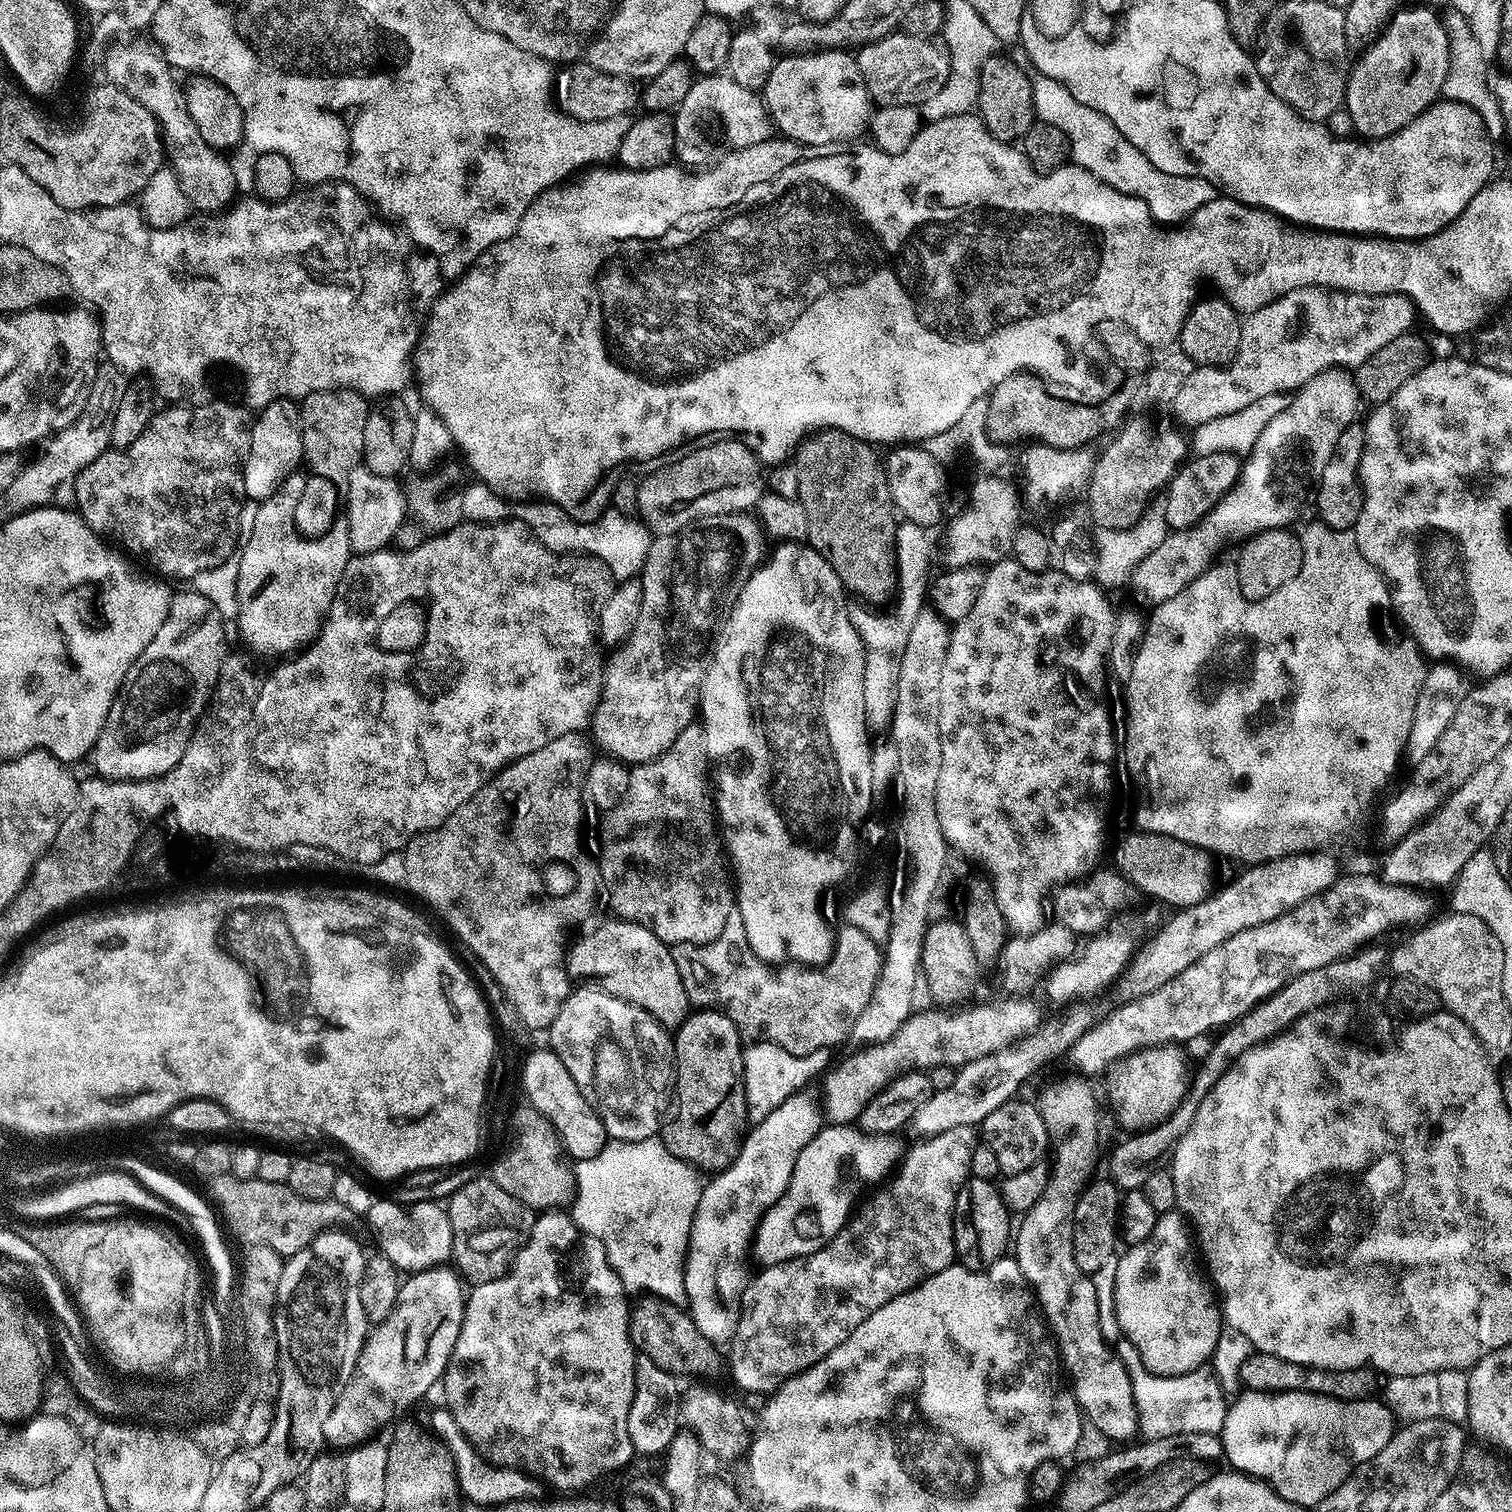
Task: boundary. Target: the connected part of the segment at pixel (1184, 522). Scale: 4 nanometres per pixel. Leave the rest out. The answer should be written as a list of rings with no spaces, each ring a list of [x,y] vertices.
[[[1234,452],[1193,455],[1191,459],[1172,472],[1163,493],[1162,513],[1167,527],[1172,530],[1191,528],[1199,523],[1224,495],[1236,487],[1242,471],[1241,457]]]

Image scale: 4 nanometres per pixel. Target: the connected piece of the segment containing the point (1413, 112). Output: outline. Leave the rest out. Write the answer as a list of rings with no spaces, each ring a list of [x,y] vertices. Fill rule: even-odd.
[[[1408,8],[1405,12],[1399,12],[1389,19],[1380,37],[1359,53],[1357,60],[1360,61],[1351,65],[1346,76],[1343,107],[1346,112],[1348,108],[1348,116],[1353,126],[1361,132],[1359,135],[1369,141],[1392,136],[1437,103],[1442,96],[1444,75],[1448,72],[1448,34],[1441,17],[1436,17],[1428,8]]]

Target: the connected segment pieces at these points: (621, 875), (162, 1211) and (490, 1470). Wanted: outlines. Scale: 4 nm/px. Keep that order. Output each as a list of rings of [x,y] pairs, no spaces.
[[[693,722],[674,738],[674,742],[656,760],[649,764],[641,764],[631,769],[628,784],[620,794],[620,799],[607,809],[608,817],[600,828],[600,852],[598,848],[598,863],[600,866],[600,883],[603,895],[608,895],[608,904],[613,908],[615,915],[622,920],[629,920],[631,924],[646,926],[665,944],[709,944],[726,926],[734,916],[734,884],[730,879],[730,864],[726,859],[726,848],[722,843],[721,833],[718,831],[718,816],[714,811],[714,796],[710,791],[710,761],[706,742],[704,741],[704,730],[699,723]]]
[[[97,1172],[96,1175],[78,1177],[61,1183],[51,1190],[41,1191],[39,1194],[33,1196],[36,1197],[29,1202],[28,1212],[33,1216],[29,1217],[36,1222],[56,1222],[61,1218],[68,1218],[73,1214],[83,1213],[86,1208],[94,1204],[116,1203],[123,1206],[125,1209],[137,1208],[140,1212],[149,1212],[149,1214],[153,1216],[151,1219],[155,1221],[177,1245],[187,1250],[192,1250],[197,1245],[197,1238],[195,1234],[192,1233],[190,1222],[187,1221],[186,1214],[176,1209],[170,1203],[163,1201],[157,1194],[151,1193],[146,1186],[140,1184],[139,1181],[132,1176],[131,1172]]]
[[[440,1406],[440,1409],[432,1416],[432,1424],[435,1435],[447,1444],[448,1453],[452,1455],[452,1461],[456,1464],[456,1482],[460,1486],[465,1501],[473,1500],[476,1504],[495,1506],[506,1504],[511,1500],[539,1501],[545,1495],[543,1494],[546,1492],[545,1485],[533,1476],[528,1476],[524,1472],[516,1472],[513,1468],[498,1468],[489,1464],[462,1434],[447,1407]]]

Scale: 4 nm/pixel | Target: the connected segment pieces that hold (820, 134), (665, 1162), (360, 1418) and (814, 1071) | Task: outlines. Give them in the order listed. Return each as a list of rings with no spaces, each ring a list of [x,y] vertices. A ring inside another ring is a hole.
[[[821,50],[811,54],[784,54],[773,63],[762,89],[762,99],[768,108],[775,131],[796,146],[832,146],[835,140],[852,142],[860,131],[869,127],[874,113],[872,97],[868,95],[855,59],[844,50]]]
[[[660,1138],[638,1142],[609,1139],[597,1155],[577,1161],[574,1171],[576,1197],[570,1206],[571,1218],[584,1233],[602,1242],[607,1261],[623,1282],[625,1291],[660,1296],[676,1307],[685,1307],[688,1299],[684,1264],[688,1255],[692,1219],[704,1190],[701,1173],[685,1160],[670,1154]]]
[[[452,1266],[428,1268],[424,1272],[411,1273],[401,1283],[400,1293],[392,1313],[379,1321],[369,1331],[364,1348],[355,1357],[352,1377],[339,1389],[334,1406],[324,1420],[323,1443],[333,1444],[333,1449],[347,1450],[371,1440],[379,1428],[384,1428],[403,1408],[420,1400],[432,1387],[441,1383],[444,1371],[448,1369],[448,1360],[452,1357],[454,1342],[458,1342],[458,1330],[464,1317],[466,1288]]]
[[[752,1042],[744,1048],[744,1093],[748,1107],[748,1120],[753,1125],[763,1121],[776,1107],[782,1106],[787,1099],[807,1089],[808,1080],[821,1075],[829,1067],[829,1049],[819,1048],[805,1056],[795,1056],[782,1046]]]

